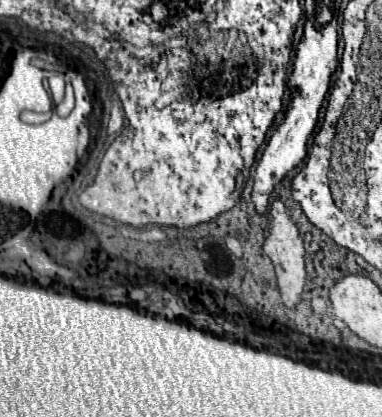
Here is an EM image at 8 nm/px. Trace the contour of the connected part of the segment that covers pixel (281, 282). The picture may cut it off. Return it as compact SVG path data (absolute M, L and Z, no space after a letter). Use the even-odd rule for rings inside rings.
M274 200L270 206L270 216L272 216L272 224L270 224L270 232L268 238L264 242L264 252L272 258L274 268L276 268L276 280L278 280L278 290L282 296L282 302L286 308L294 308L300 300L302 288L304 288L304 280L306 280L306 268L304 268L304 244L298 236L298 230L294 226L294 222L290 220L284 204L280 200Z

